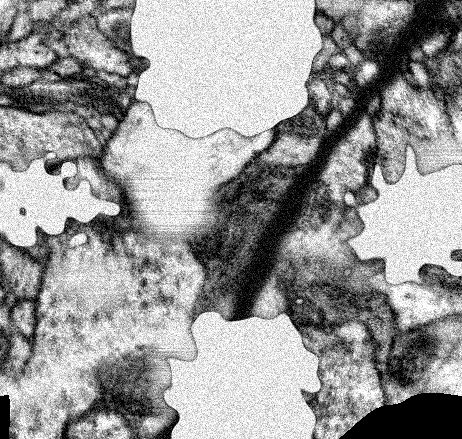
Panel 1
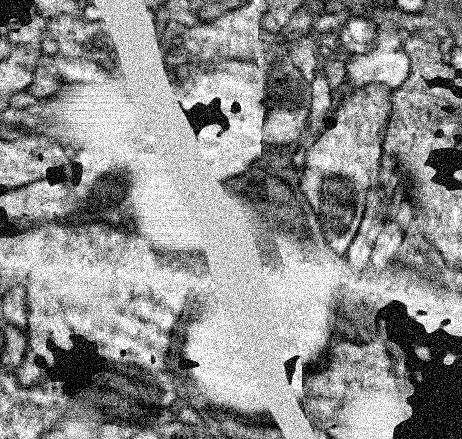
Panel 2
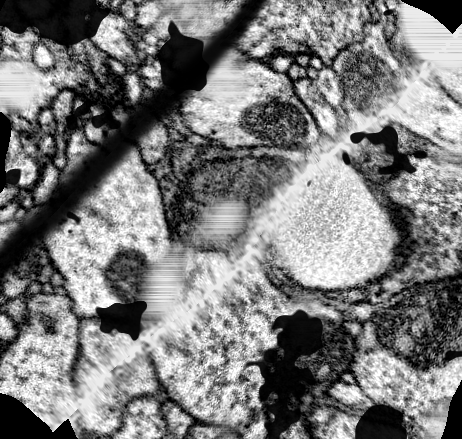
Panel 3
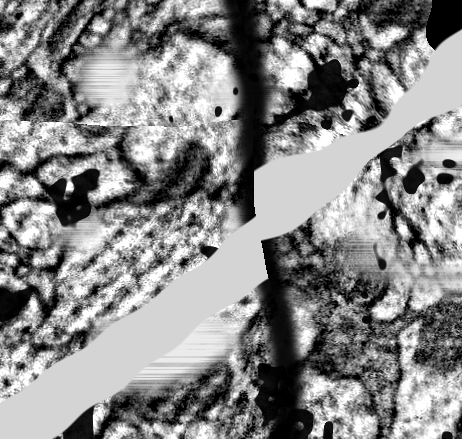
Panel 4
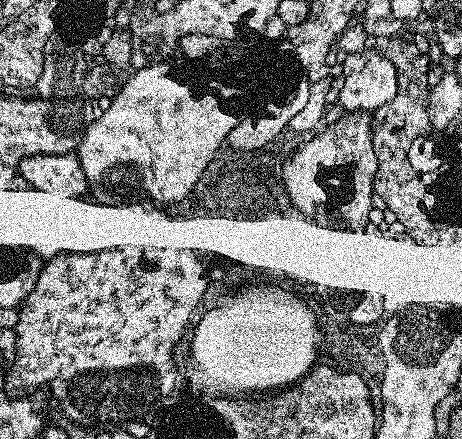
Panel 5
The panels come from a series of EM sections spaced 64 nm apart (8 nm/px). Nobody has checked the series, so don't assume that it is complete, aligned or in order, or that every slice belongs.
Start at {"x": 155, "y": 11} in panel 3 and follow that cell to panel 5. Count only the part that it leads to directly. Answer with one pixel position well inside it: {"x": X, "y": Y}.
{"x": 404, "y": 7}

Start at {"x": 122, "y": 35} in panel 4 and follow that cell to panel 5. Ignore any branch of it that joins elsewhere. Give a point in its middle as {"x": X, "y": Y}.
{"x": 119, "y": 50}

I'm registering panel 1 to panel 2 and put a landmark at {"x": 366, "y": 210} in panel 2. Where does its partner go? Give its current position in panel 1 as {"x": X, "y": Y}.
{"x": 344, "y": 222}

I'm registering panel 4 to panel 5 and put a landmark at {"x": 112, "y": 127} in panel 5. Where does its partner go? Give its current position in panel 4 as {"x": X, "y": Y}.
{"x": 103, "y": 118}

